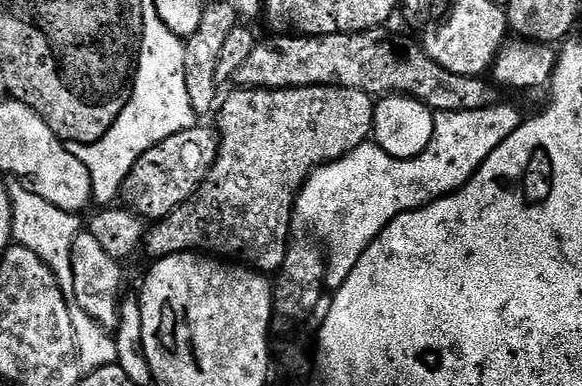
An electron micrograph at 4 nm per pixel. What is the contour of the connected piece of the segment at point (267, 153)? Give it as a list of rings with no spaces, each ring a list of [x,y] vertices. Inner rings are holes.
[[[312,85],[311,87],[299,87],[298,89],[246,89],[244,87],[234,88],[234,93],[229,98],[220,102],[216,110],[217,125],[215,132],[219,138],[217,143],[217,158],[211,167],[211,171],[205,176],[203,184],[194,191],[189,198],[175,211],[171,211],[160,221],[154,221],[148,226],[143,242],[144,252],[150,253],[150,258],[170,257],[176,253],[192,253],[204,251],[209,255],[216,255],[221,259],[228,259],[233,263],[240,263],[246,267],[252,267],[266,275],[276,274],[278,267],[283,263],[285,252],[288,251],[291,238],[289,238],[289,224],[295,221],[295,206],[297,194],[301,186],[309,179],[309,174],[321,165],[327,165],[330,161],[337,161],[340,157],[346,157],[355,147],[366,144],[373,132],[374,98],[363,91],[344,89],[338,85]]]

